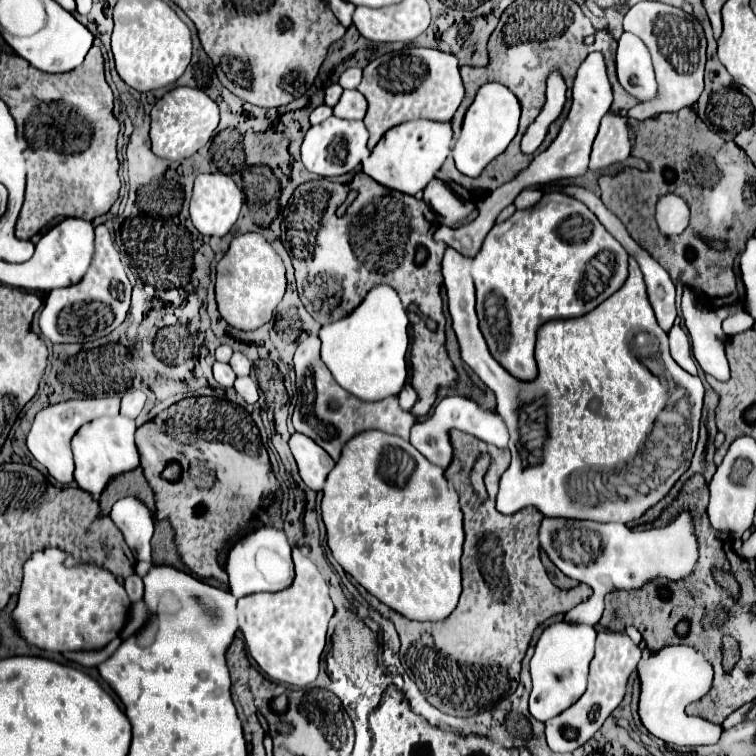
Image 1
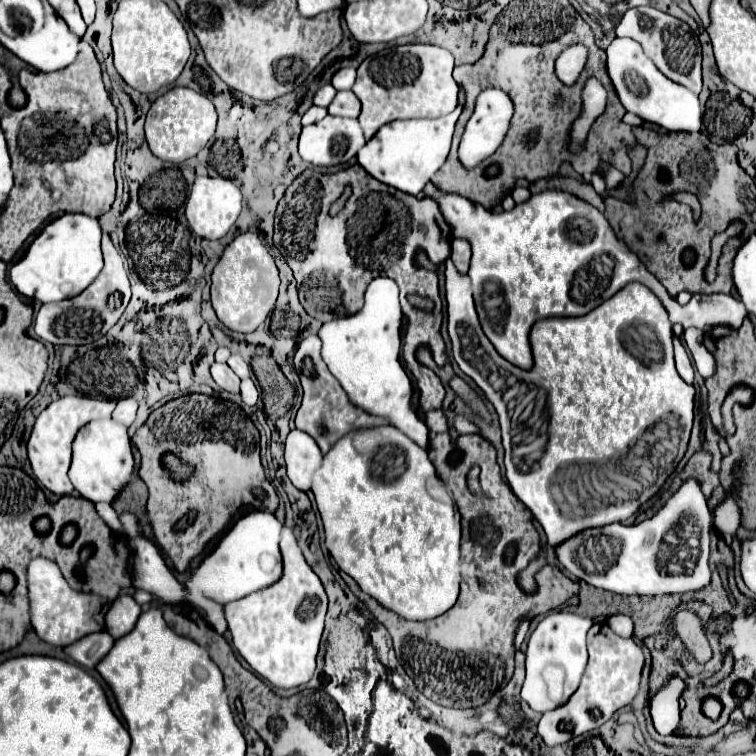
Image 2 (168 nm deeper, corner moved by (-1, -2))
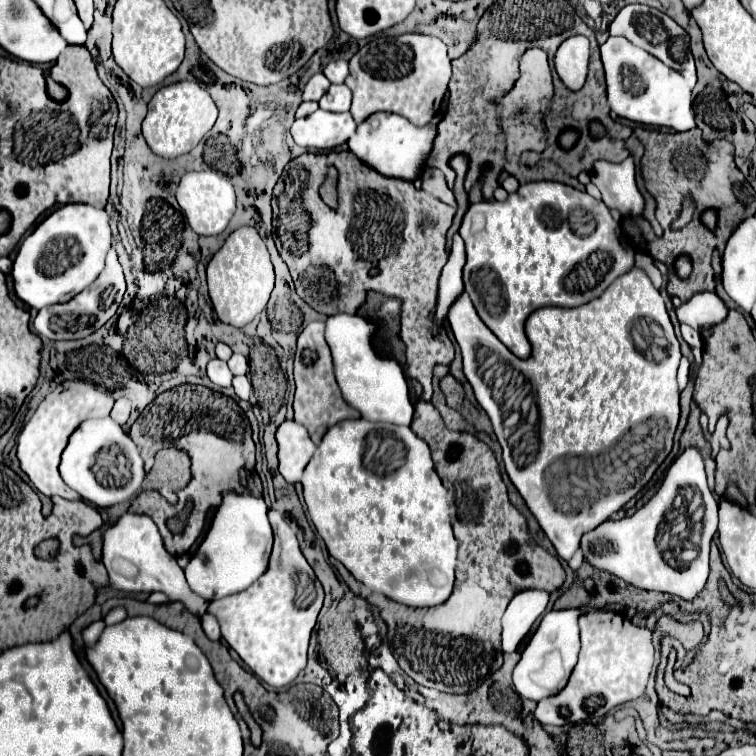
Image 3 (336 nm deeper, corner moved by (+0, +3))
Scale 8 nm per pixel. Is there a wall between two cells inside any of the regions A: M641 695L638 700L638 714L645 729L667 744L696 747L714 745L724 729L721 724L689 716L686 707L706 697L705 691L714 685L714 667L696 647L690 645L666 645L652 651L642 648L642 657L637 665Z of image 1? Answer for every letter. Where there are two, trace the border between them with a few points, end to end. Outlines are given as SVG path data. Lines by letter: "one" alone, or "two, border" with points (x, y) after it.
A: one

